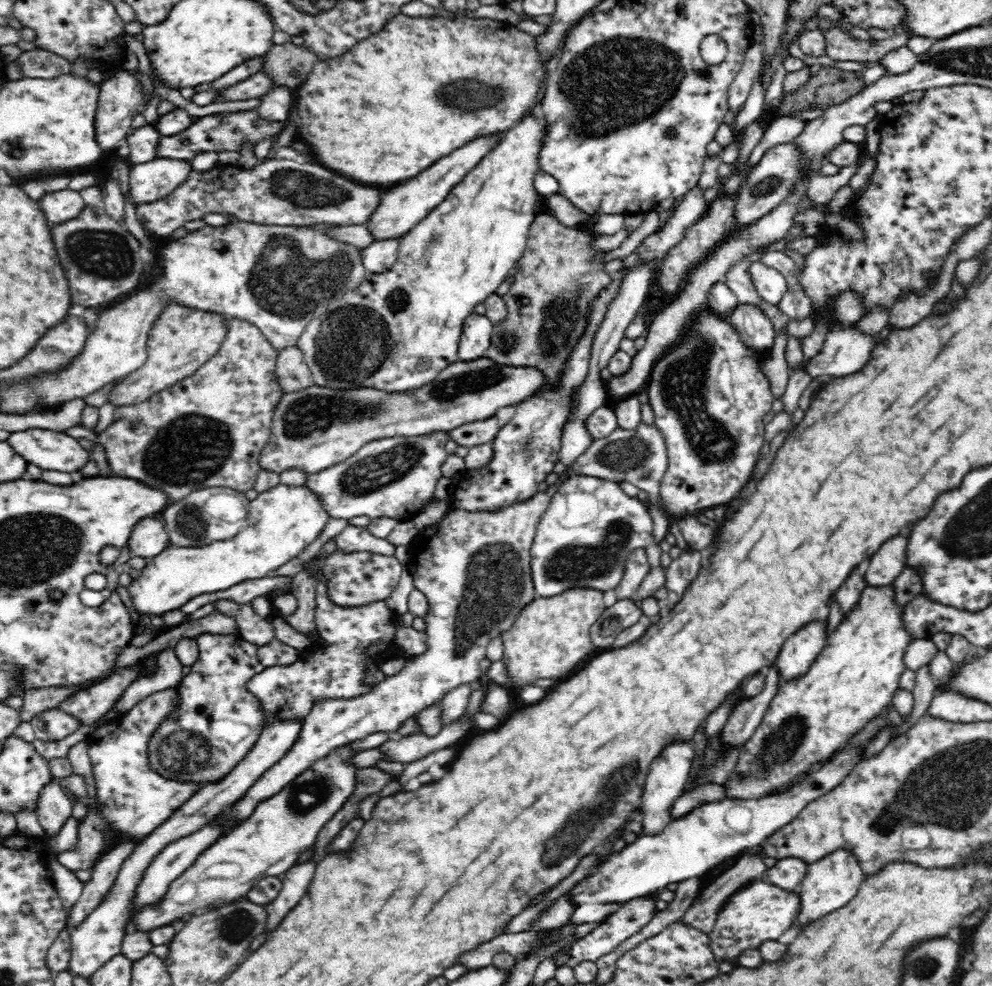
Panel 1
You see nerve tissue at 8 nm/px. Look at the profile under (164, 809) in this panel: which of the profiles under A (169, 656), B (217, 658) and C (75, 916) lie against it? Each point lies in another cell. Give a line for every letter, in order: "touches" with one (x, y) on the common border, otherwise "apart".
A: touches (150, 695)
B: touches (147, 750)
C: touches (112, 846)

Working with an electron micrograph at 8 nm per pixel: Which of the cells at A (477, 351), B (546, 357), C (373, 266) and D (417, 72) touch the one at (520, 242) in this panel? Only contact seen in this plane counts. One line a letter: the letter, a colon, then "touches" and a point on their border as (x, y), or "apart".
A: touches (461, 333)
B: touches (528, 236)
C: touches (389, 266)
D: touches (518, 121)

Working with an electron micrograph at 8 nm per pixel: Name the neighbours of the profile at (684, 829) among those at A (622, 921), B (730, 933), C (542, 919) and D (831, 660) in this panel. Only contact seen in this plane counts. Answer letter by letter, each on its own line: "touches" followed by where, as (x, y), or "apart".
A: touches (637, 897)
B: apart
C: touches (573, 899)
D: touches (854, 736)

